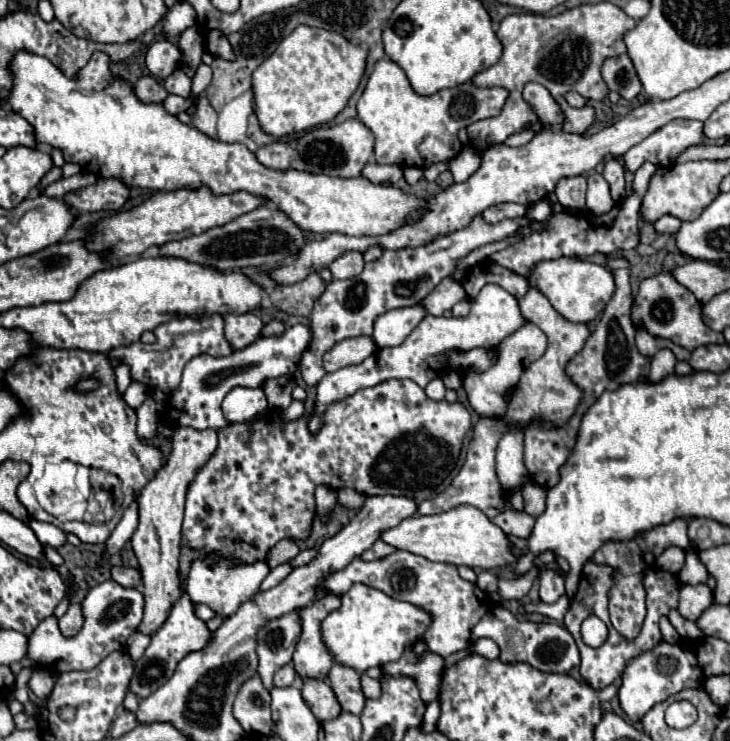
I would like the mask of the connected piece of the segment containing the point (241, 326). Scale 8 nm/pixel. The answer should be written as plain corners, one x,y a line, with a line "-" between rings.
227,314
225,316
225,338
233,350
245,348
261,336
263,322
257,314

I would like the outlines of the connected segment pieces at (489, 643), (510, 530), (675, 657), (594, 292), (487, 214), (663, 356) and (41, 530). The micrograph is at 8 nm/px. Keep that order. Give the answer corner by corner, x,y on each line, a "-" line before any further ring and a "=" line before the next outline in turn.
479,638
477,640
477,654
483,658
499,658
499,646
491,638
=
503,510
499,512
493,522
507,534
507,536
521,536
529,538
535,520
525,510
=
661,642
649,652
633,658
623,674
623,684
619,688
619,702
625,714
631,720
641,720
643,714
657,702
685,690
685,688
701,688
703,686
703,670
697,664
697,658
691,650
685,650
677,644
=
559,258
559,260
541,262
531,272
529,284
539,288
549,298
553,308
569,322
583,322
583,324
595,320
615,292
613,274
607,268
579,258
=
499,204
499,206
491,206
483,212
483,218
489,222
489,224
495,224
495,222
501,222
505,218
517,218
517,216
523,216
525,210
509,210
509,204
=
667,348
659,350
651,360
651,374
649,374
651,382
659,382
665,376
669,376
673,372
675,364
677,364
677,358
675,358
675,354
671,350
667,350
=
31,518
31,520
29,520
29,526
31,526
31,530
35,532
35,536
39,538
41,544
49,544
49,546
53,546
53,548
59,548
59,546
63,546
63,544
67,542
65,532
59,530
57,526
49,524
49,522
39,522
39,520

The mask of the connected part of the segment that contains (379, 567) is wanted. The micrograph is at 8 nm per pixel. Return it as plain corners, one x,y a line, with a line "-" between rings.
397,550
395,554
389,554
373,562
355,558
347,568
331,574
325,580
325,590
337,596
343,596
353,584
365,584
365,586
377,588
395,600
409,602
413,606
419,606
421,610
427,610
431,614
431,626
427,626
421,638
427,650
443,658
471,646
471,640
469,640
471,628
479,622
483,614
487,614
491,606
491,598
483,590
479,590
473,582
463,580
457,574
455,566
445,562
431,562
423,556
417,556
405,550

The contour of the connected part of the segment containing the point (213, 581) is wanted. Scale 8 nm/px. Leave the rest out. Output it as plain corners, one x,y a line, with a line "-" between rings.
209,554
193,562
187,580
187,594
193,604
207,604
215,614
229,618
237,612
237,608
243,602
249,602
259,592
259,586
267,574
269,574
269,566
265,562
237,564
233,560

